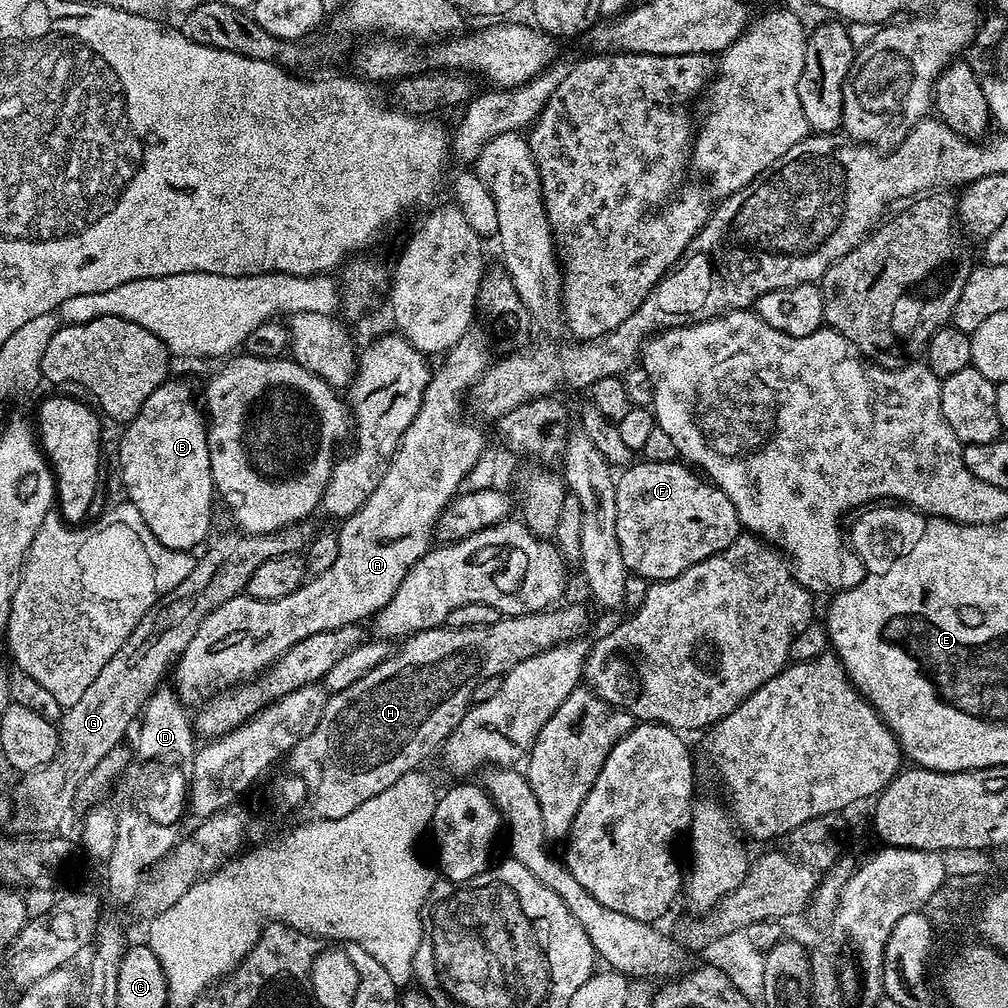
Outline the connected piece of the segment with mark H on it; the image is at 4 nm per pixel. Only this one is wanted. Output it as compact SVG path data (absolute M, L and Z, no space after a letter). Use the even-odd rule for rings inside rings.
M568 604L565 608L553 607L551 610L543 612L527 612L526 615L520 616L520 622L514 622L514 616L510 616L510 622L500 619L490 626L474 626L473 628L450 628L441 626L439 628L428 628L424 632L417 632L416 635L407 637L403 641L404 644L400 649L396 648L381 664L374 666L368 674L363 674L362 678L358 678L352 686L347 686L346 690L341 692L333 692L327 697L325 702L325 710L313 730L313 733L306 738L302 738L297 745L294 745L292 751L286 756L286 762L292 768L291 771L299 776L300 781L304 783L304 791L306 793L306 805L312 811L311 819L333 820L334 818L346 818L346 814L350 814L350 810L358 810L358 806L362 806L362 802L370 802L370 798L374 798L374 794L382 794L382 790L386 790L386 786L394 786L394 782L398 782L398 778L402 778L402 774L407 772L415 772L421 767L420 764L432 751L439 749L447 740L448 735L458 726L458 722L464 717L472 704L472 691L479 684L486 682L484 672L488 672L488 680L498 676L498 670L508 672L514 666L518 666L520 660L526 658L534 658L538 654L542 654L546 650L555 648L557 644L565 644L567 640L579 640L585 635L584 631L588 628L588 608L584 604Z

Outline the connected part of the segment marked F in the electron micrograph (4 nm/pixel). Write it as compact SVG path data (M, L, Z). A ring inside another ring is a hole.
M633 463L619 473L616 488L617 536L621 556L629 573L644 576L649 582L673 580L690 566L726 550L741 535L742 525L730 498L726 498L724 491L693 471L687 463Z

